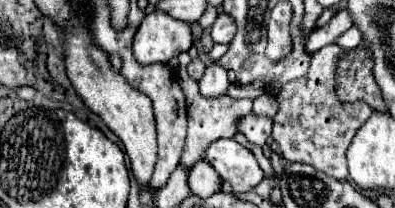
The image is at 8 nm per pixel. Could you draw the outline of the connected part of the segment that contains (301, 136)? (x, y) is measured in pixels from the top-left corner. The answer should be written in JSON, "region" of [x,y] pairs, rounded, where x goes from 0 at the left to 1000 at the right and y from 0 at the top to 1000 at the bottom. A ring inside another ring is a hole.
{"region":[[[823,216],[787,264],[782,351],[767,380],[716,409],[706,438],[706,534],[691,591],[691,668],[706,697],[711,745],[732,784],[777,784],[858,870],[878,870],[878,707],[904,620],[944,553],[934,505],[904,486],[873,505],[853,486],[848,447],[848,313],[858,255],[873,245],[858,216]]]}

